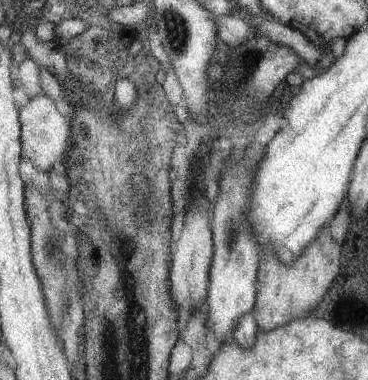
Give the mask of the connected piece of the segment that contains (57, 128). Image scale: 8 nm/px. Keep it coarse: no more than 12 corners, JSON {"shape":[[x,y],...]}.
{"shape":[[48,95],[22,107],[23,156],[45,173],[71,150],[69,118]]}

